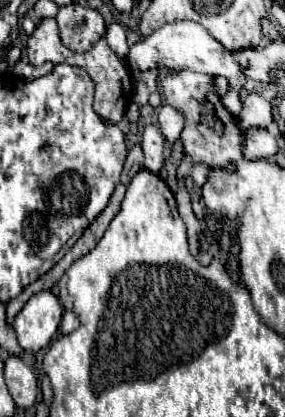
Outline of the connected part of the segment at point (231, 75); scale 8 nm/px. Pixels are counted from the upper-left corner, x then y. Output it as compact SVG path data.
M175 21L175 23L167 23L163 25L161 29L153 31L151 35L147 35L145 39L133 43L129 47L129 57L127 57L131 69L133 65L141 71L147 71L151 67L167 67L171 71L183 71L183 69L189 69L189 71L197 71L197 73L207 73L207 75L225 75L227 81L229 81L229 91L227 95L221 99L223 107L233 115L237 117L239 111L241 111L241 101L239 101L239 91L241 87L245 85L245 75L243 71L239 69L237 61L233 59L231 51L221 47L221 43L217 43L217 39L213 39L199 23L193 23L193 21Z

